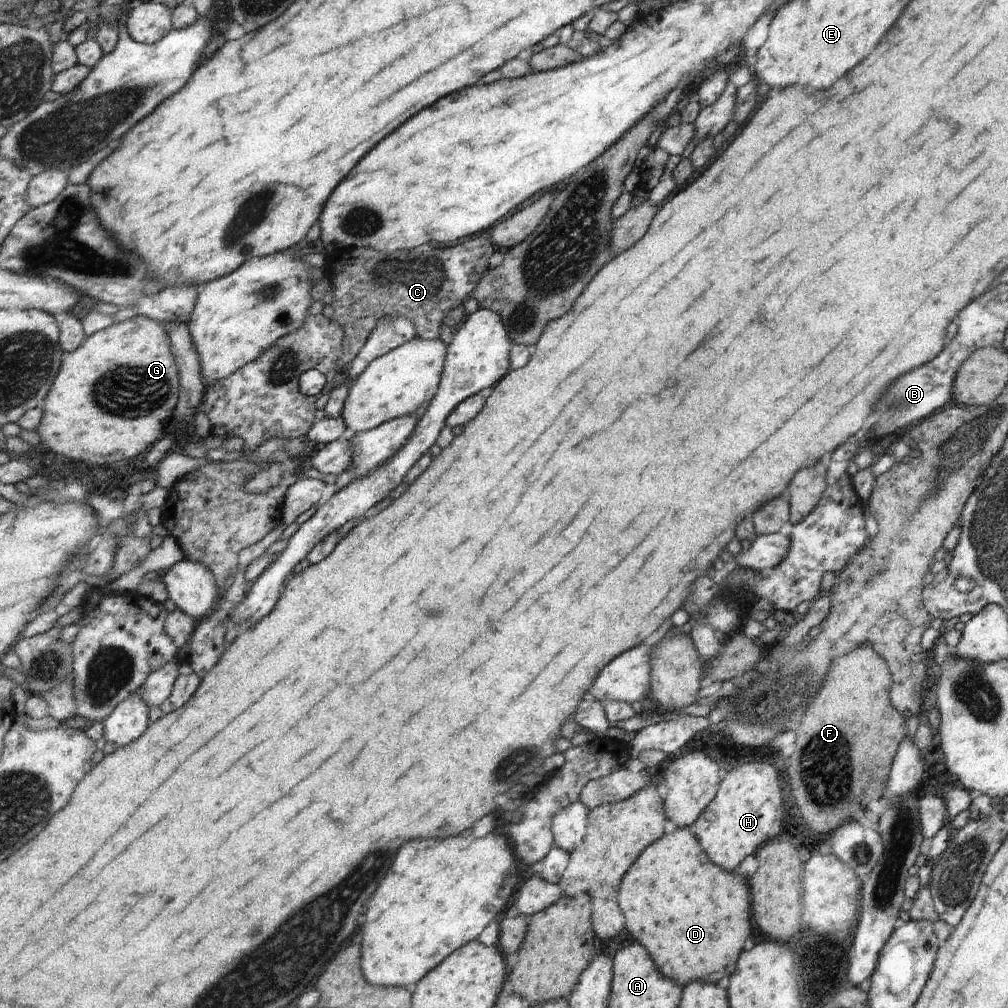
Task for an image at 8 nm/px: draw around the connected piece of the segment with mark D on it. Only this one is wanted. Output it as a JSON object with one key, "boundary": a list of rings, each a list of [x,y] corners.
{"boundary":[[[681,828],[677,830],[673,836],[663,836],[659,842],[655,842],[651,848],[647,848],[643,852],[643,856],[639,856],[639,860],[631,866],[631,872],[627,872],[627,876],[623,878],[623,888],[621,888],[621,908],[623,908],[623,914],[627,916],[627,930],[633,934],[633,938],[637,938],[637,942],[641,942],[649,952],[651,956],[655,956],[655,964],[659,964],[659,970],[665,974],[665,976],[671,976],[671,978],[681,978],[683,986],[687,985],[687,980],[707,980],[707,976],[711,974],[717,974],[717,980],[719,978],[727,978],[729,974],[733,974],[735,970],[735,960],[741,952],[741,946],[745,942],[745,938],[751,934],[751,924],[749,924],[749,892],[747,892],[747,886],[745,882],[735,876],[735,874],[729,874],[721,868],[717,868],[715,864],[711,864],[703,850],[699,848],[699,844],[693,840],[691,832],[687,828]]]}

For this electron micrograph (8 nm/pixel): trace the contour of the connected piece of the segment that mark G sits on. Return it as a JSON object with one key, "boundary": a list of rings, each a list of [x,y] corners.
{"boundary":[[[138,314],[132,319],[127,319],[120,323],[112,323],[111,326],[97,331],[89,336],[77,350],[66,354],[58,378],[55,379],[50,394],[44,400],[42,423],[39,430],[35,432],[40,435],[41,443],[49,450],[50,455],[61,454],[73,461],[101,462],[103,464],[105,461],[111,462],[115,459],[137,458],[139,454],[148,452],[153,444],[164,437],[163,429],[174,418],[181,390],[179,367],[172,351],[171,339],[166,324],[153,320],[147,315]]]}

